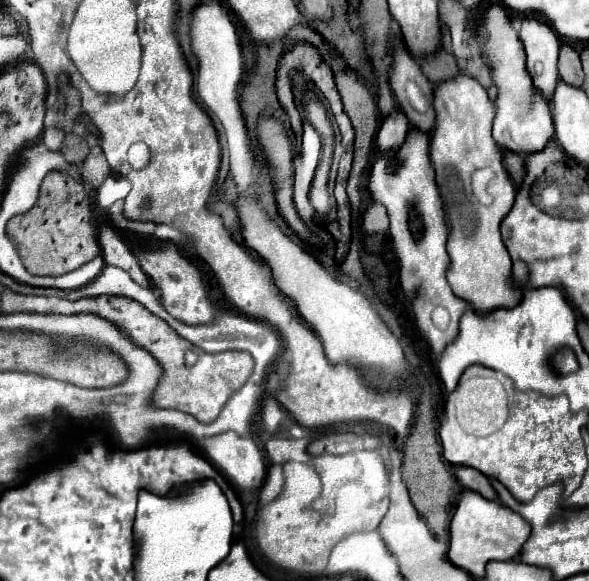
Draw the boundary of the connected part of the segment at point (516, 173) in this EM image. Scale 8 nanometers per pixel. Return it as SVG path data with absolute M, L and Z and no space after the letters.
M504 149L504 167L506 167L510 179L512 179L516 185L520 185L520 181L522 181L522 177L524 177L522 157L516 157L516 153Z

